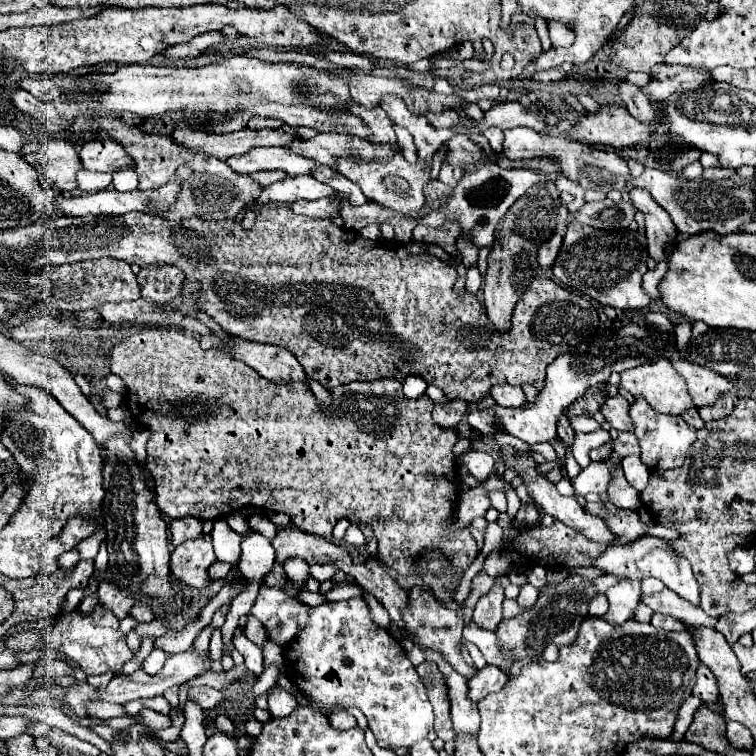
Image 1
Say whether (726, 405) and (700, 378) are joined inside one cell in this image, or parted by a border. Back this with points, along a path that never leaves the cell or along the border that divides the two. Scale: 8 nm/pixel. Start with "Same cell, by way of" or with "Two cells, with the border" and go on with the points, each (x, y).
Two cells, with the border (698, 408), (713, 405), (720, 395), (732, 392)

